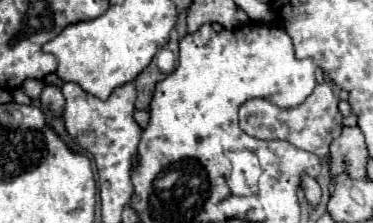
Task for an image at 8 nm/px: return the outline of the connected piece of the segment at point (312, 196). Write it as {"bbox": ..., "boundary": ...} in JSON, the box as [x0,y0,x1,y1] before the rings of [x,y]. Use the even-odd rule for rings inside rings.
{"bbox":[302,176,322,206],"boundary":[[[302,176],[302,188],[304,188],[308,204],[316,206],[320,202],[320,196],[322,196],[322,190],[320,190],[318,182],[314,178],[310,178],[310,176]]]}

